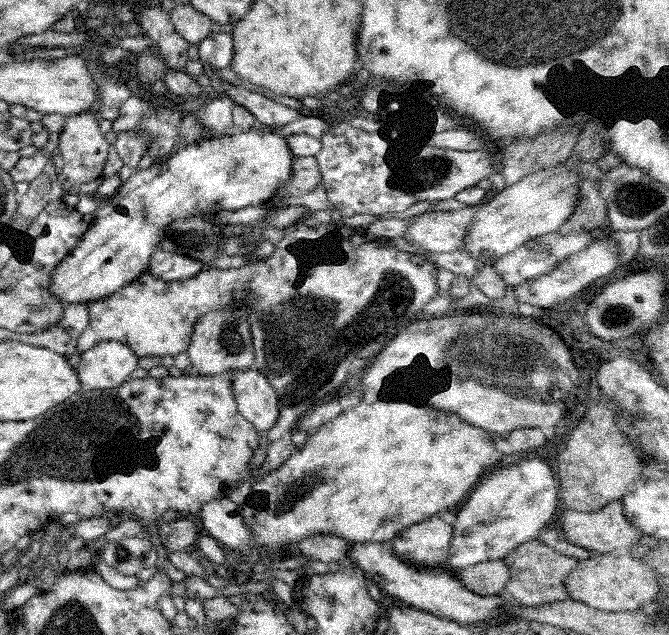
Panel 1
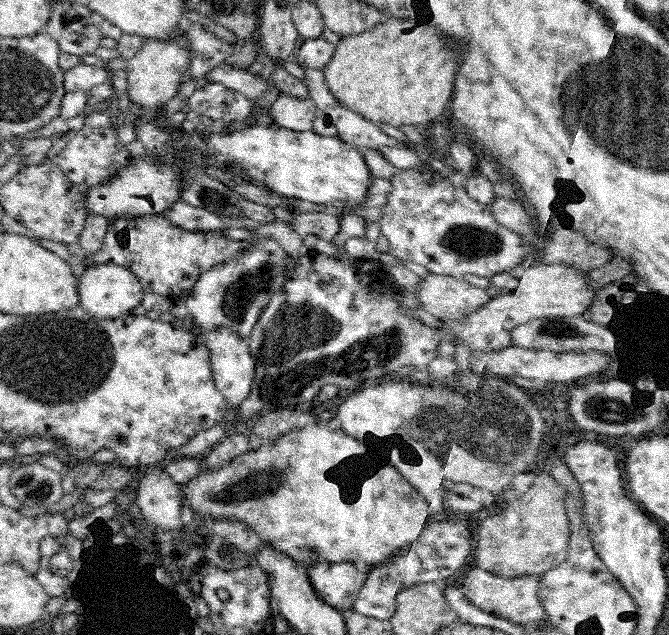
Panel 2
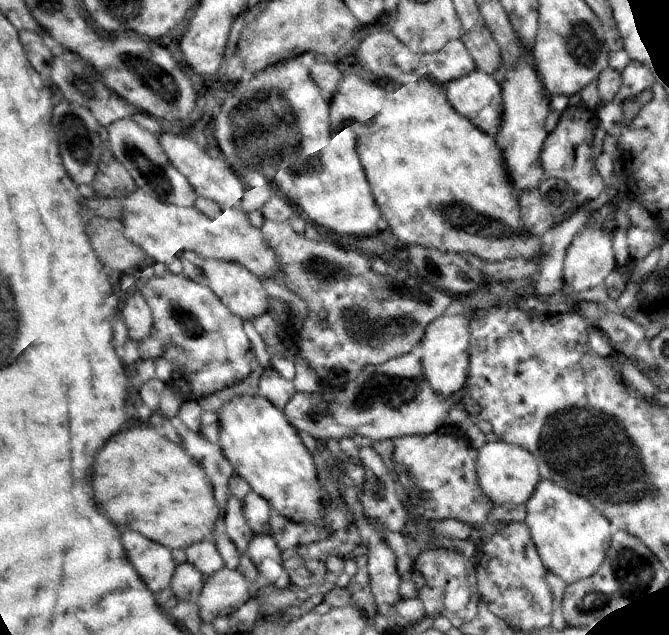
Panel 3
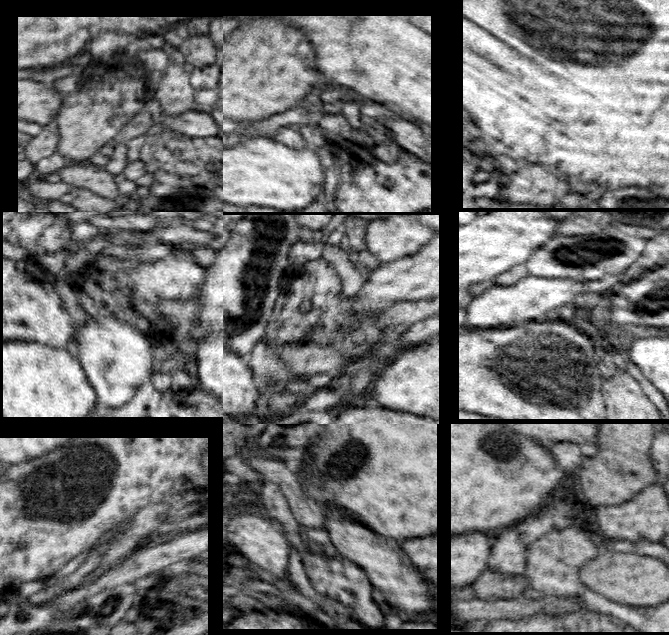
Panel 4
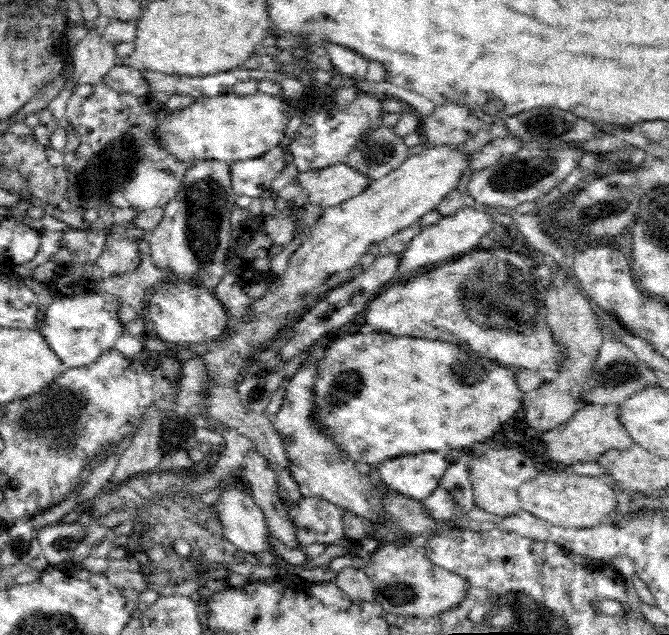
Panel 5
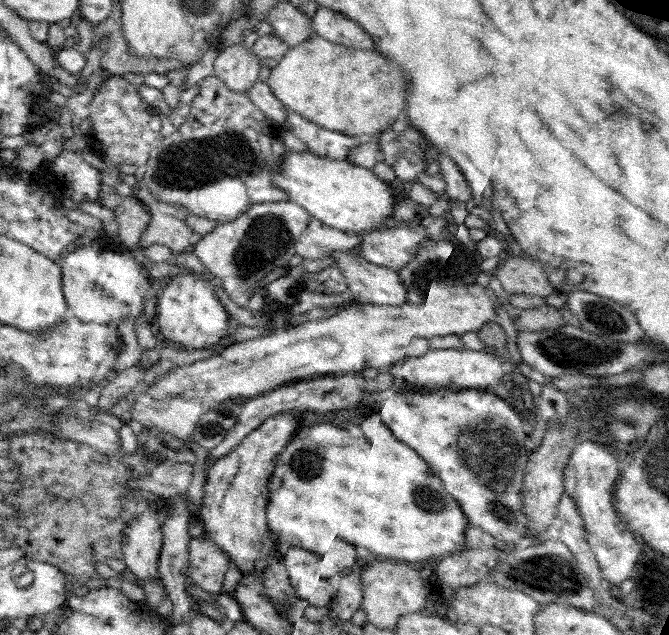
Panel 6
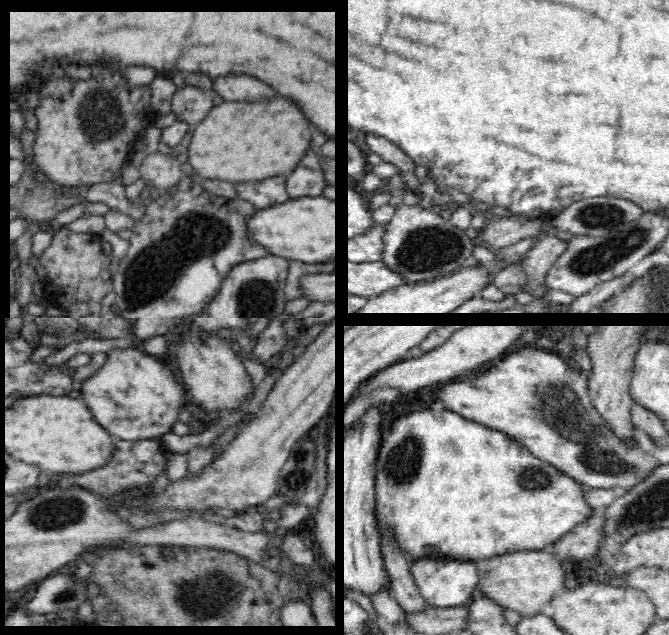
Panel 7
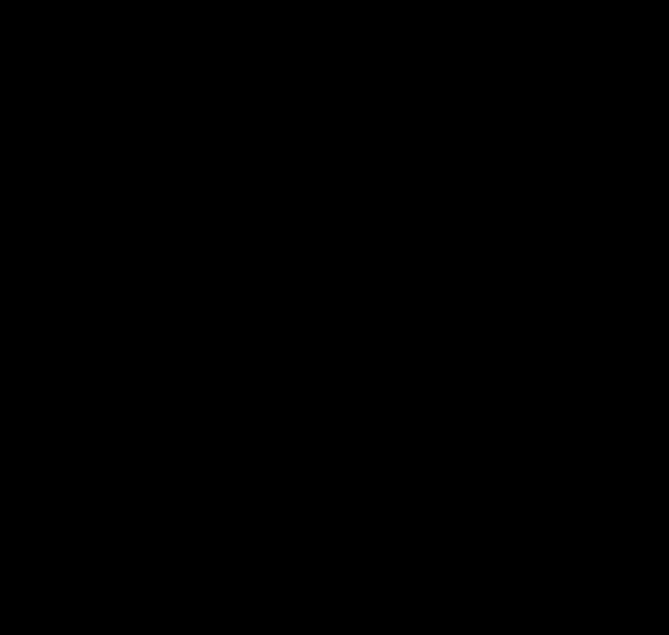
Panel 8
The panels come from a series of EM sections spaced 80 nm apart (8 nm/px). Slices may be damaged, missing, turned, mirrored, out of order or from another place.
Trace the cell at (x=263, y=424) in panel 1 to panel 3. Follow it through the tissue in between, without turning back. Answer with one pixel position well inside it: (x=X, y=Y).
(x=445, y=357)

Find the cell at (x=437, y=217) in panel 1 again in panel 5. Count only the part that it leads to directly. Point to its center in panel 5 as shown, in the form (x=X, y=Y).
(x=328, y=187)

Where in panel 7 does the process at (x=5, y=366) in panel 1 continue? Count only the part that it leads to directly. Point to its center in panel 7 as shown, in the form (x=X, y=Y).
(x=51, y=431)

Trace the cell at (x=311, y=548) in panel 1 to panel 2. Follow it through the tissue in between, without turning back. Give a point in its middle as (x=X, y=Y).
(x=237, y=533)

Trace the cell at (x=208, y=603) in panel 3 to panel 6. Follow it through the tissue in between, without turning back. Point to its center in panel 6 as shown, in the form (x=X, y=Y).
(x=238, y=68)

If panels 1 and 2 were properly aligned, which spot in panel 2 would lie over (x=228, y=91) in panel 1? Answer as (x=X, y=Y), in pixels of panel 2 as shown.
(x=319, y=94)

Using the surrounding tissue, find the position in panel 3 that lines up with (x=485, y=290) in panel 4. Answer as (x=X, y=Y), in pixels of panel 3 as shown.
(x=249, y=204)

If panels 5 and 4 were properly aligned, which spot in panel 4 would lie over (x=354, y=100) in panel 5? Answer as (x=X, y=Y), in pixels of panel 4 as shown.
(x=400, y=166)

